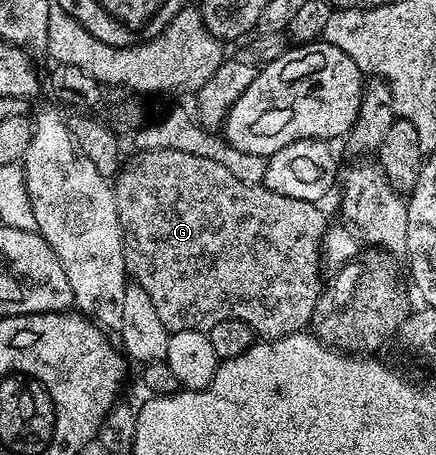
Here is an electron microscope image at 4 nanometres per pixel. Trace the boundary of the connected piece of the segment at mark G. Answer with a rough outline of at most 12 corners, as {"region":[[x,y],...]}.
{"region":[[177,150],[115,175],[129,279],[169,330],[299,334],[315,202]]}

